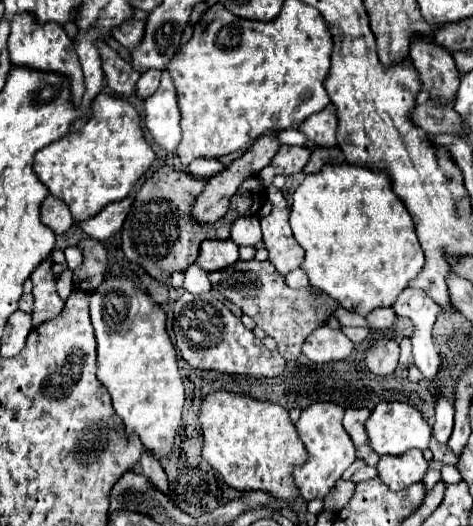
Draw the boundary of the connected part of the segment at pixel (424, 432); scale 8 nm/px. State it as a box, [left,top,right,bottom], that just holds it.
[365,401,431,455]

